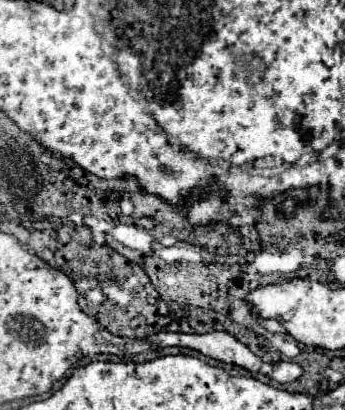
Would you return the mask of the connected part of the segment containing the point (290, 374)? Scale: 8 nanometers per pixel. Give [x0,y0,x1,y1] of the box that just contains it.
[270,361,302,383]

